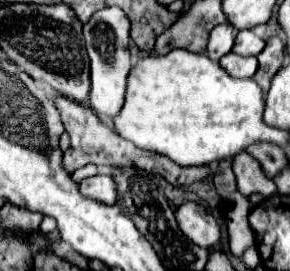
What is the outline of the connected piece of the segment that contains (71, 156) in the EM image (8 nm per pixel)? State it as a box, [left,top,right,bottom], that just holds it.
[53,94,213,186]

